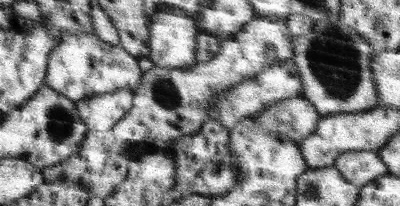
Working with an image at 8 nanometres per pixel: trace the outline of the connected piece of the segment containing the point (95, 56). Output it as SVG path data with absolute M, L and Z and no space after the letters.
M64 31L59 46L51 53L46 84L77 102L87 96L106 94L124 87L133 92L139 86L143 74L138 68L138 58L131 56L119 44L100 40L92 33Z

